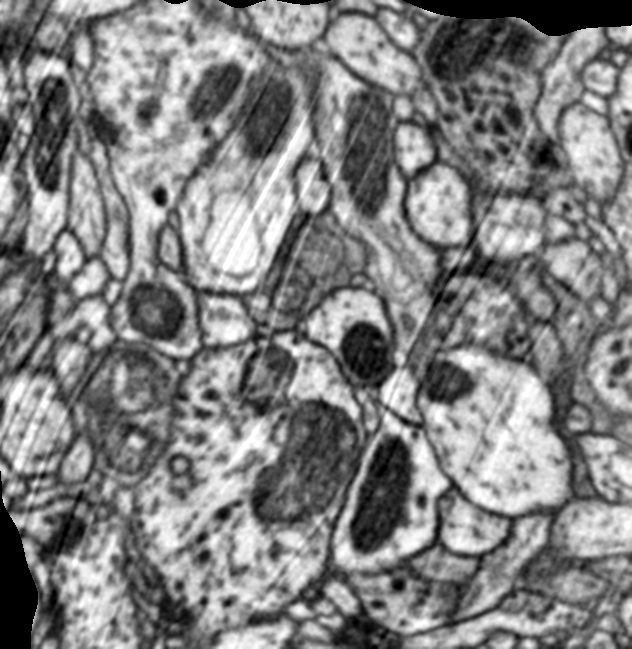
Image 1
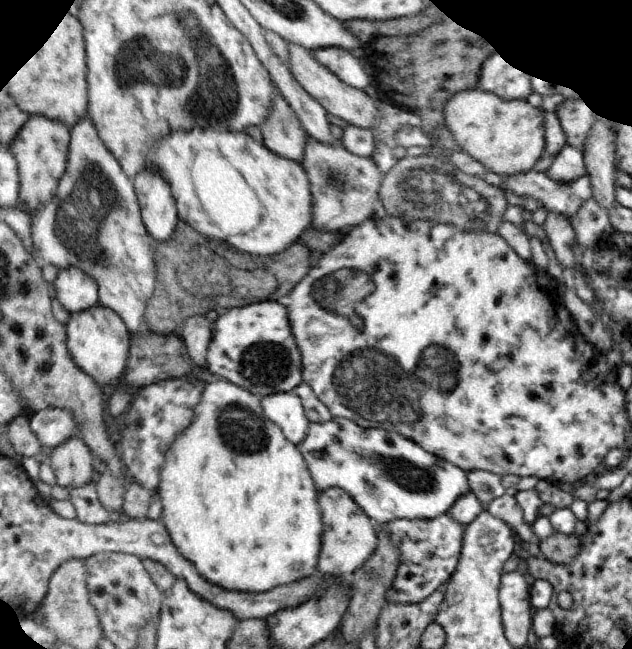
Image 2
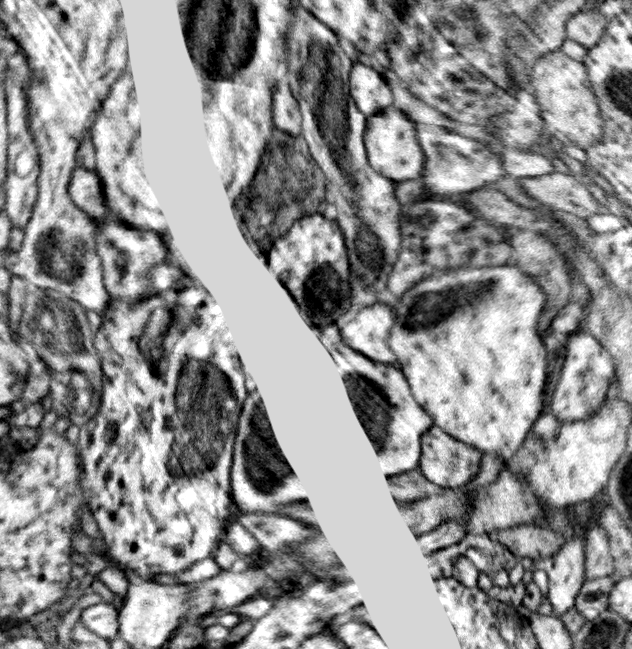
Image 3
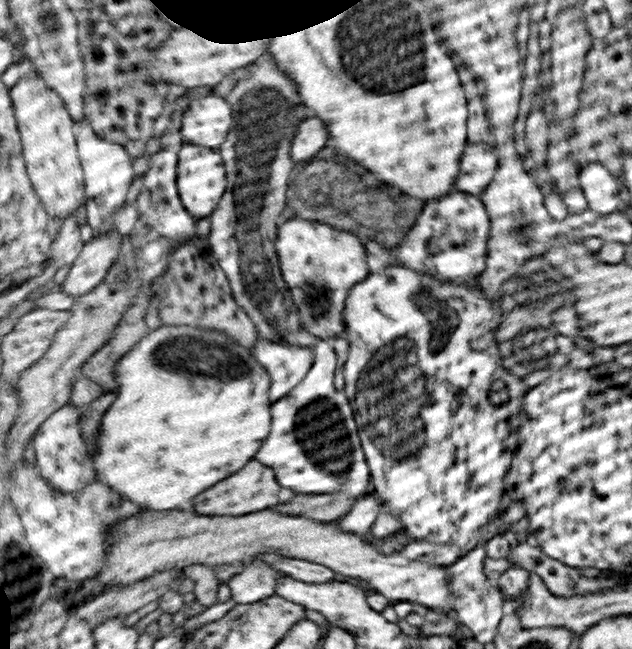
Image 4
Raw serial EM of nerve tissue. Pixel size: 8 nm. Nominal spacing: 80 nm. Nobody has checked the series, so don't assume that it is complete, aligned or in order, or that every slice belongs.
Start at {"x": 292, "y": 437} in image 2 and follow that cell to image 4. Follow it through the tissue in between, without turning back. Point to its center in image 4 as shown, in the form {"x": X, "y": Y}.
{"x": 286, "y": 366}

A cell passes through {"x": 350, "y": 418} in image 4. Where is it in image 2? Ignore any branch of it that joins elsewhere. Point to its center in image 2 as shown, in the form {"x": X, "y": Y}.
{"x": 391, "y": 475}

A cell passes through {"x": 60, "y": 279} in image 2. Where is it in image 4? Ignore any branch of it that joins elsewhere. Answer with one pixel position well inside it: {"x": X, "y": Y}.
{"x": 208, "y": 122}

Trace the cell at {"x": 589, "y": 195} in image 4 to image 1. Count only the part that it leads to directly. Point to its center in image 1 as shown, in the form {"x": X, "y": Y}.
{"x": 70, "y": 257}

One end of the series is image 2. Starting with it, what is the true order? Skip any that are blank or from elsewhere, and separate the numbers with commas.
2, 1, 3, 4

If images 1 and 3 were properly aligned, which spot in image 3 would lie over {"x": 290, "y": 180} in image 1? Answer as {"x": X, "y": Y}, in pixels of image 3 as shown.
{"x": 259, "y": 89}

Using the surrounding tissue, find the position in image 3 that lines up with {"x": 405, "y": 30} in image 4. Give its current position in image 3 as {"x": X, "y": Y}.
{"x": 196, "y": 21}

